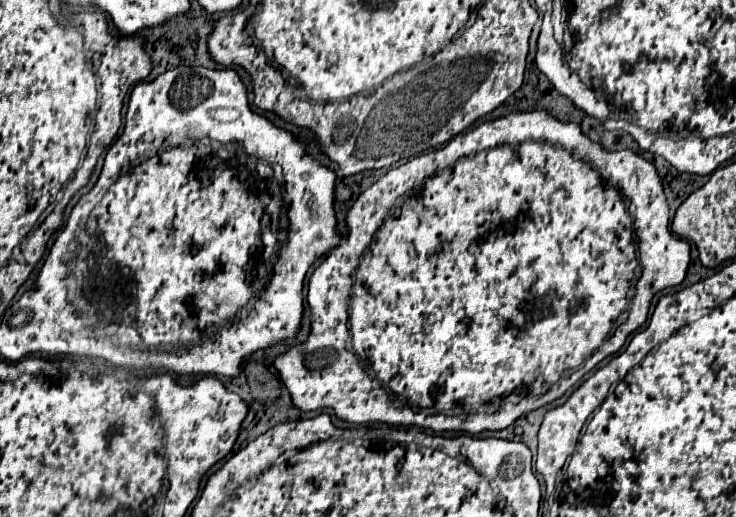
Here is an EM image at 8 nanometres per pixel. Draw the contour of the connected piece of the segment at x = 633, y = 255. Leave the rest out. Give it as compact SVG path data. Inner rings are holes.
M527 111L527 113L511 113L511 115L507 115L507 117L499 117L499 119L495 119L495 121L485 121L485 123L481 123L481 125L477 125L477 127L473 127L473 129L469 129L469 131L465 131L465 133L461 133L461 135L457 135L457 137L453 137L453 139L451 139L451 141L449 141L449 143L447 143L447 145L443 145L443 147L441 147L441 149L439 149L439 151L431 151L431 153L425 153L425 155L419 155L419 157L415 157L415 159L411 159L411 161L407 161L407 163L405 163L405 165L399 165L399 167L395 167L395 169L391 169L391 171L389 171L389 173L387 173L387 175L383 175L383 177L381 177L381 179L379 179L379 181L377 181L377 183L373 183L373 185L371 185L371 187L369 187L369 189L367 189L367 191L363 191L363 193L361 193L361 195L359 195L359 199L357 199L357 201L355 201L355 205L353 205L353 207L351 207L351 209L349 209L349 213L347 213L347 225L349 225L349 235L347 235L347 237L345 237L345 241L341 241L341 243L339 243L339 245L337 245L337 247L335 247L335 249L331 249L331 251L329 251L329 253L327 253L327 255L325 255L325 257L323 257L323 261L321 261L321 265L319 265L319 267L317 267L317 269L315 269L315 271L313 271L313 275L311 275L311 277L309 277L309 293L307 293L307 303L309 303L309 307L311 307L311 335L309 335L309 337L307 337L307 341L305 341L305 343L297 343L297 345L293 345L293 347L291 347L291 349L289 349L289 351L287 351L287 353L283 353L283 355L279 355L279 357L277 357L277 359L275 359L275 367L277 367L277 371L279 371L279 375L281 375L281 381L283 381L283 385L285 385L285 387L287 387L287 389L289 389L289 393L291 393L291 399L293 399L293 403L295 403L295 407L299 407L299 409L301 409L301 411L317 411L317 409L327 409L327 407L331 407L331 409L333 409L333 411L335 411L335 413L337 413L337 415L339 415L339 417L341 417L341 419L345 419L345 421L349 421L349 423L355 423L355 425L361 425L361 423L389 423L389 425L417 425L417 427L421 427L421 429L433 429L433 431L435 431L435 433L443 433L443 431L463 431L463 433L469 433L469 435L477 435L477 433L481 433L481 431L499 431L499 429L505 429L505 427L509 427L509 425L511 425L511 423L513 423L513 421L515 421L515 419L517 419L517 417L521 417L521 415L523 415L523 413L529 413L529 411L533 411L533 409L537 409L537 407L541 407L541 405L547 405L547 403L551 403L551 401L555 401L555 399L559 399L559 397L561 397L561 395L563 395L563 393L565 393L565 391L567 391L567 389L569 389L569 387L573 387L573 386L574 386L574 385L575 385L575 384L576 384L576 383L577 383L577 382L579 382L579 381L580 381L580 380L581 380L581 379L582 379L582 378L583 378L583 377L584 377L584 376L585 376L585 375L586 375L586 374L587 374L587 373L589 373L589 371L591 371L591 369L593 369L593 367L595 367L595 365L597 365L597 363L601 363L601 361L603 361L603 359L605 359L605 357L609 357L609 355L613 355L613 354L616 354L616 353L618 353L618 352L619 352L619 350L620 350L620 349L621 349L621 345L623 345L623 343L625 343L625 339L627 339L627 337L629 337L629 333L633 333L633 331L635 331L635 329L639 329L639 327L641 327L641 325L643 325L643 323L645 323L645 319L647 319L647 313L649 313L649 303L651 303L651 297L653 297L653 295L655 295L655 293L659 293L659 291L663 291L663 289L667 289L667 287L675 287L675 285L679 285L679 283L683 283L683 279L685 279L685 273L687 273L687 267L689 267L689 261L691 261L691 257L689 257L689 243L687 243L687 241L685 241L685 239L681 239L681 237L677 237L677 235L673 235L673 233L671 233L671 231L669 231L669 209L667 209L667 203L665 203L665 195L663 195L663 185L661 185L661 179L659 179L659 175L657 175L657 171L655 171L655 167L653 167L653 163L649 163L649 161L645 161L645 159L643 159L643 157L641 157L641 155L637 155L637 153L633 153L633 151L631 151L631 149L623 149L623 151L615 151L615 153L611 153L611 151L605 151L605 149L603 149L603 147L601 147L601 145L599 145L599 143L593 143L593 141L591 141L591 139L589 139L589 137L585 137L585 135L583 135L583 133L581 133L581 129L579 129L579 125L577 125L577 123L561 123L561 121L557 121L557 119L555 119L555 117L551 117L551 115L549 115L549 113L547 113L547 111ZM615 185L617 185L617 187L619 187L619 189L621 189L621 193L623 193L623 195L625 195L625 197L627 197L627 199L629 199L629 201L631 201L631 205L629 205L629 213L631 213L631 217L633 217L633 221L631 221L631 217L629 217L629 213L627 213L627 209L625 209L625 203L623 203L623 197L621 197L621 193L619 193L619 189L617 189L617 187L615 187ZM637 265L641 265L641 277L639 277L639 279L637 279L637 285L635 285L635 295L633 295L633 297L631 297L631 301L629 301L629 307L627 307L627 291L629 291L629 287L631 287L631 281L633 281L633 275L635 275L635 269L637 269ZM625 307L627 307L627 313L629 313L629 315L627 315L627 319L625 319L625 323L621 323L621 325L619 325L619 327L617 327L617 331L615 331L615 333L613 333L613 335L611 335L611 331L613 331L613 327L615 327L615 323L617 323L617 317L619 317L619 313L621 313L621 311L625 311ZM349 331L351 331L351 347L353 347L353 351L355 351L355 353L357 353L357 355L359 355L359 357L361 357L361 359L359 359L359 357L357 357L357 355L355 355L355 353L353 353L353 351L349 351L349 349L347 349L347 339L349 339ZM383 387L385 387L385 389L387 389L387 391L389 391L389 389L391 389L391 393L393 393L393 395L395 395L395 397L399 397L399 395L403 395L403 397L405 397L405 399L407 399L407 401L409 401L409 403L411 403L411 405L419 405L419 407L433 407L433 409L435 409L435 411L441 411L441 413L429 413L429 415L425 415L425 413L415 413L415 409L413 409L413 407L411 407L411 405L409 405L409 403L407 403L407 401L405 401L405 399L397 399L397 403L395 403L395 405L389 405L389 403L385 403L385 395L387 395L387 391L383 391ZM529 391L531 391L531 393L543 393L543 395L527 395L527 397L523 397L523 399L521 399L521 401L517 401L517 403L505 403L505 405L503 405L503 407L493 407L493 409L491 409L491 411L485 411L485 413L479 413L479 415L443 415L443 413L471 413L471 411L477 411L477 409L483 409L483 407L485 407L485 405L487 405L487 403L489 403L489 401L495 401L495 399L501 399L501 397L505 397L505 395L509 395L509 393L529 393Z

